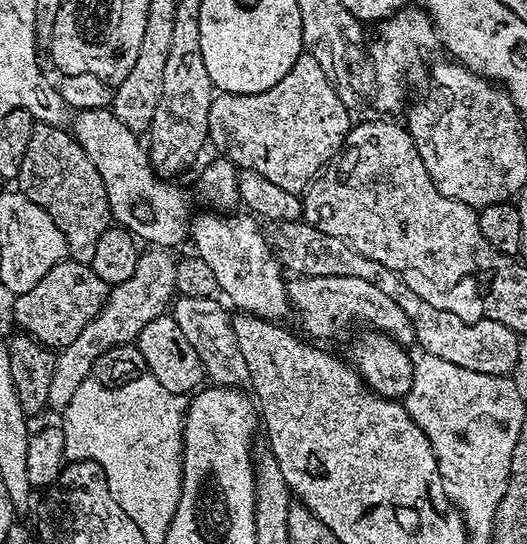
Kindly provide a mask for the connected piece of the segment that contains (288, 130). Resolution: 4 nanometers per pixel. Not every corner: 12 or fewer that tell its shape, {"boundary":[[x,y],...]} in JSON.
{"boundary":[[302,54],[278,86],[216,94],[211,147],[300,194],[354,123]]}

